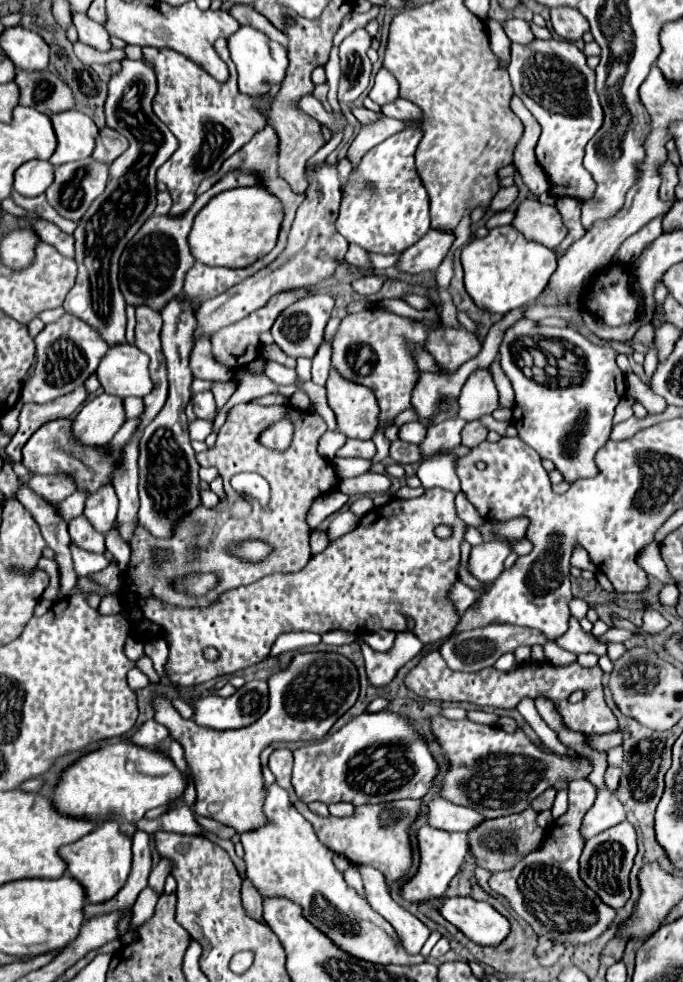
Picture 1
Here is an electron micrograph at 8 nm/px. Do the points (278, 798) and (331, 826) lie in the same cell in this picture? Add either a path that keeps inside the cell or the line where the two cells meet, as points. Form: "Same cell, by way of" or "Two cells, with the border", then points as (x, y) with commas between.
Two cells, with the border (275, 782), (288, 792), (292, 805), (302, 814), (302, 817), (305, 817), (312, 824), (318, 839), (335, 854)

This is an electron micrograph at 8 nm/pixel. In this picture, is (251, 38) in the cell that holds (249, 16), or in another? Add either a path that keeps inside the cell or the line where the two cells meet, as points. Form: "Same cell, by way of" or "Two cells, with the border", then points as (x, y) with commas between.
Two cells, with the border (239, 24), (251, 25), (253, 28), (259, 29), (260, 31), (262, 31), (262, 33), (265, 33), (270, 39), (277, 41), (281, 46), (287, 48)

